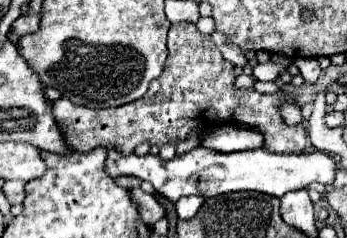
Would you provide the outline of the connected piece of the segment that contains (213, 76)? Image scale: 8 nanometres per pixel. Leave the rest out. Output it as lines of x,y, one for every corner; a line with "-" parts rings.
172,24
168,32
168,60
164,72
152,80
144,98
118,108
94,110
76,106
66,98
54,104
54,116
66,134
68,144
76,152
88,152
96,146
116,144
122,152
132,152
138,144
166,144
168,140
184,140
192,130
206,132
222,124
244,124
264,134
268,152
302,152
306,144
306,128
302,124
288,126
280,118
278,106
294,98
278,94
260,94
254,88
238,90
234,86
234,66
224,60
210,36
202,34
194,24

